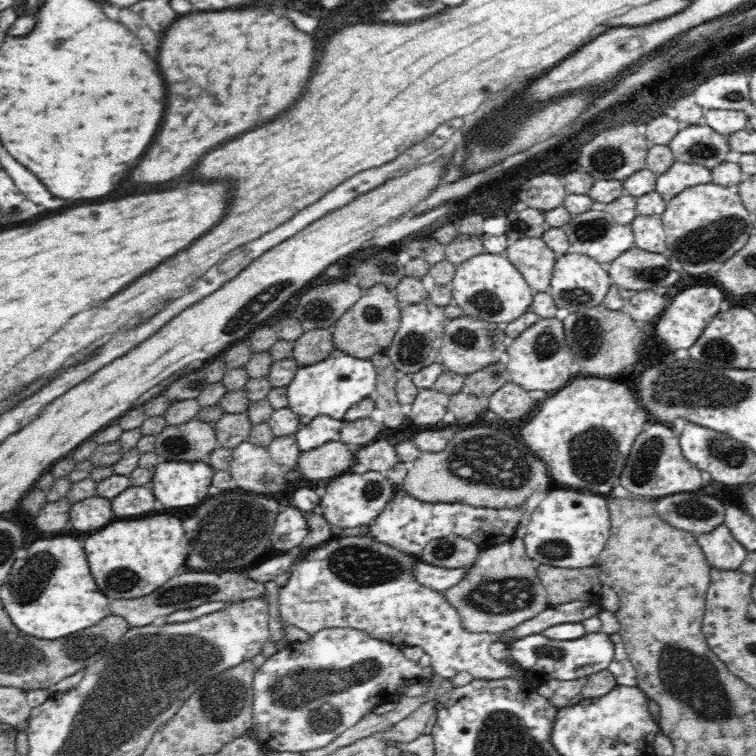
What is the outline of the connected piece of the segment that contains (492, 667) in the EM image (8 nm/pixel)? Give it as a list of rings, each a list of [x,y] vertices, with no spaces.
[[[339,537],[331,538],[327,542],[324,542],[323,547],[314,547],[313,551],[305,558],[302,559],[292,570],[292,575],[287,581],[286,585],[281,587],[279,590],[278,598],[278,611],[280,617],[280,624],[283,630],[288,626],[296,626],[296,628],[301,628],[306,630],[310,635],[316,634],[319,630],[327,628],[350,628],[360,631],[364,631],[366,635],[370,638],[380,639],[392,643],[397,646],[420,646],[422,650],[431,658],[431,667],[436,674],[437,678],[444,678],[454,676],[456,672],[466,671],[469,672],[475,679],[488,679],[496,680],[498,678],[513,678],[514,680],[521,680],[522,673],[514,673],[506,663],[502,663],[497,659],[494,659],[488,653],[488,646],[494,642],[495,634],[493,633],[471,633],[466,631],[462,625],[460,625],[460,615],[456,612],[456,609],[446,601],[446,597],[440,593],[440,591],[434,591],[428,587],[422,586],[420,583],[416,582],[414,579],[414,566],[420,561],[420,557],[415,557],[412,555],[407,555],[406,553],[394,549],[390,546],[386,546],[382,543],[370,539],[370,537]]]

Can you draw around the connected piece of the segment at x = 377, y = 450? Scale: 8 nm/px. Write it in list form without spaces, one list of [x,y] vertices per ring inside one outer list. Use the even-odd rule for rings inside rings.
[[[386,440],[354,449],[354,462],[346,474],[354,474],[360,470],[384,473],[398,464],[399,458],[392,444]]]

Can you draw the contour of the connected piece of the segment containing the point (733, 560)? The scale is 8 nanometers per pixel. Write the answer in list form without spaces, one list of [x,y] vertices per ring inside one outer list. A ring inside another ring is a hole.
[[[725,524],[717,526],[711,533],[697,535],[696,540],[708,564],[720,570],[738,570],[748,552]]]

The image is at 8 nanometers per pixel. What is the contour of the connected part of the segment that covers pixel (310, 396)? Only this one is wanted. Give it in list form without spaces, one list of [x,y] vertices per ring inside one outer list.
[[[335,350],[321,362],[299,367],[292,382],[286,387],[289,409],[304,424],[324,414],[330,418],[345,420],[347,410],[375,391],[377,372],[369,359],[358,359]]]

